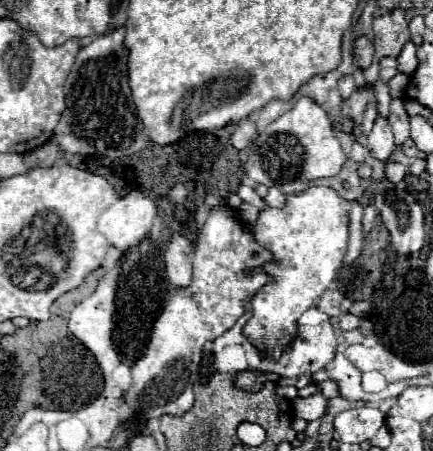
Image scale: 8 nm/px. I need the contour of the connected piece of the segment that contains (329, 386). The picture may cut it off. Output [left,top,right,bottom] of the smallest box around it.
[316,379,340,399]

